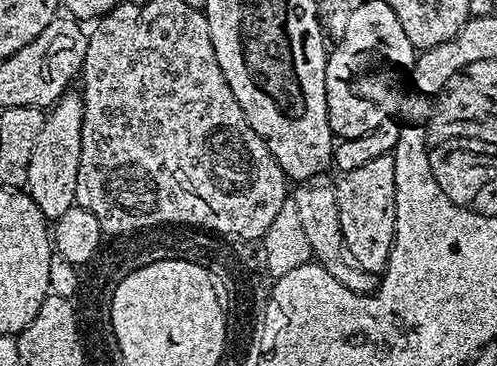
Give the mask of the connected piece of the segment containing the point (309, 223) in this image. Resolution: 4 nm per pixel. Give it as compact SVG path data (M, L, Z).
M317 176L308 179L307 182L299 183L291 191L290 200L298 207L298 221L302 223L302 229L306 231L306 236L310 239L313 259L319 265L324 266L326 272L330 272L330 276L334 276L334 280L338 280L338 284L350 288L350 292L371 294L378 285L378 278L377 275L366 272L362 267L356 265L345 247L344 237L342 236L342 220L338 216L338 196L336 195L336 188L337 183L335 181L331 182L328 176Z

